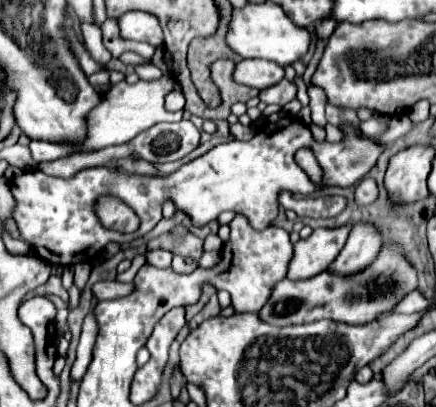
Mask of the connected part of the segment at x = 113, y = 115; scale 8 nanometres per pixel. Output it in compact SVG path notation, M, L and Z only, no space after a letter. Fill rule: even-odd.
M170 74L158 80L138 80L136 84L128 84L126 80L112 86L112 90L102 96L102 102L94 112L90 112L88 136L82 150L100 150L112 144L130 142L140 132L148 130L158 122L178 122L182 120L182 112L168 112L164 108L164 96L173 90L174 78Z

